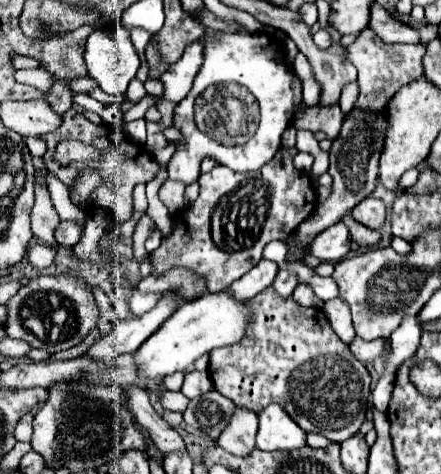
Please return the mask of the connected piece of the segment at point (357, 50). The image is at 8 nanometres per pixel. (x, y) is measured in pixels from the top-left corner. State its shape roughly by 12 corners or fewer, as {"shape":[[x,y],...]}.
{"shape":[[367,28],[347,48],[355,106],[381,110],[423,74],[423,44],[385,44]]}

